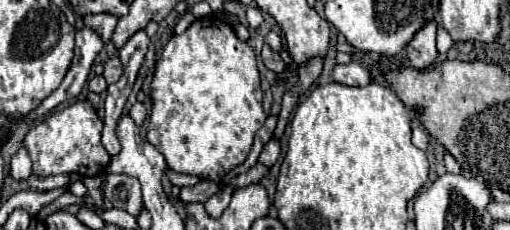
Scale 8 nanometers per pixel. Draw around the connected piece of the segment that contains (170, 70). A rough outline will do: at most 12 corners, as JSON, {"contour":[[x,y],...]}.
{"contour":[[196,19],[156,61],[146,139],[218,183],[266,121],[254,51]]}

